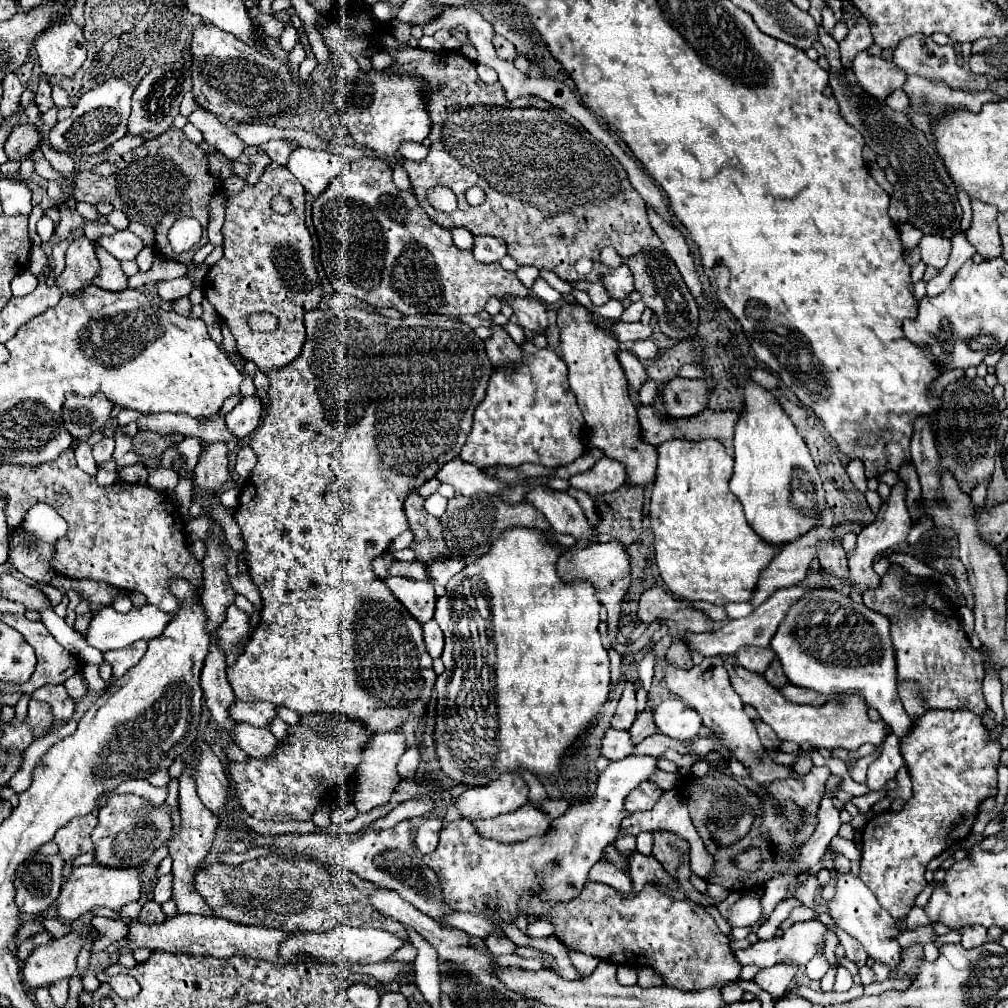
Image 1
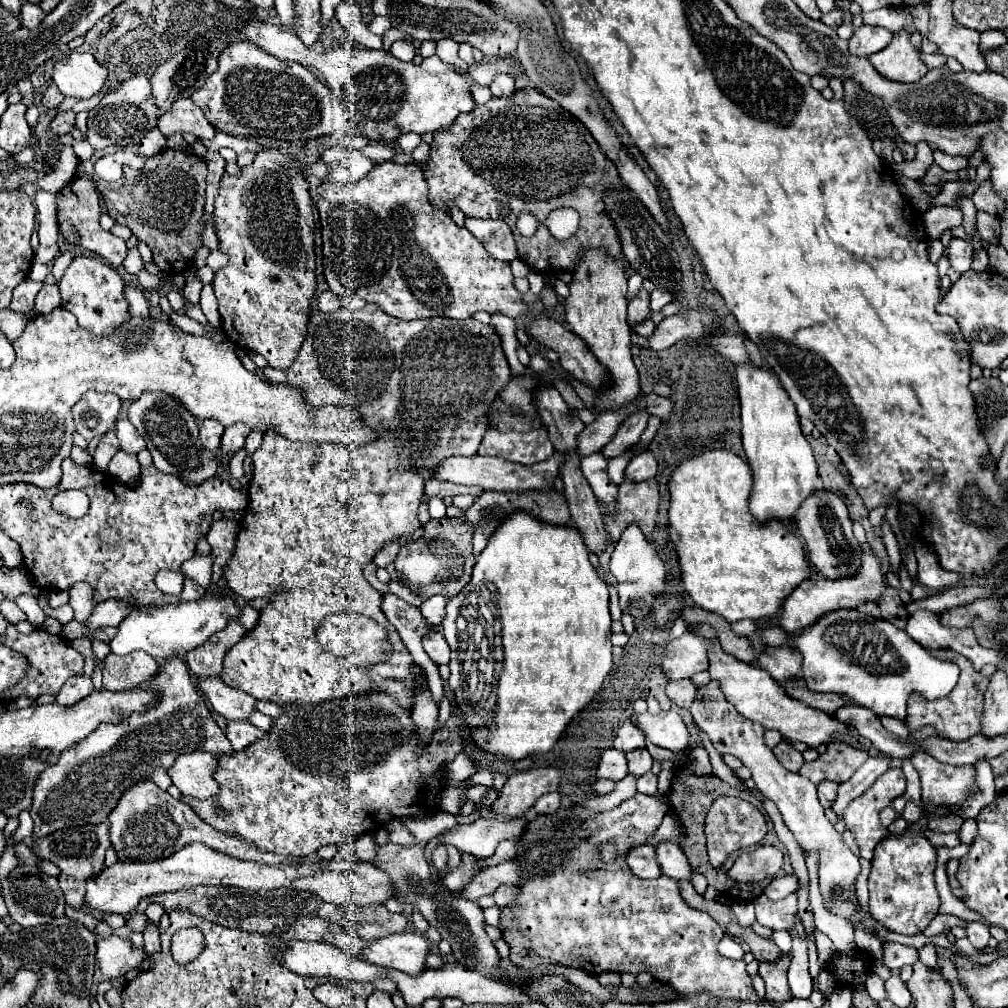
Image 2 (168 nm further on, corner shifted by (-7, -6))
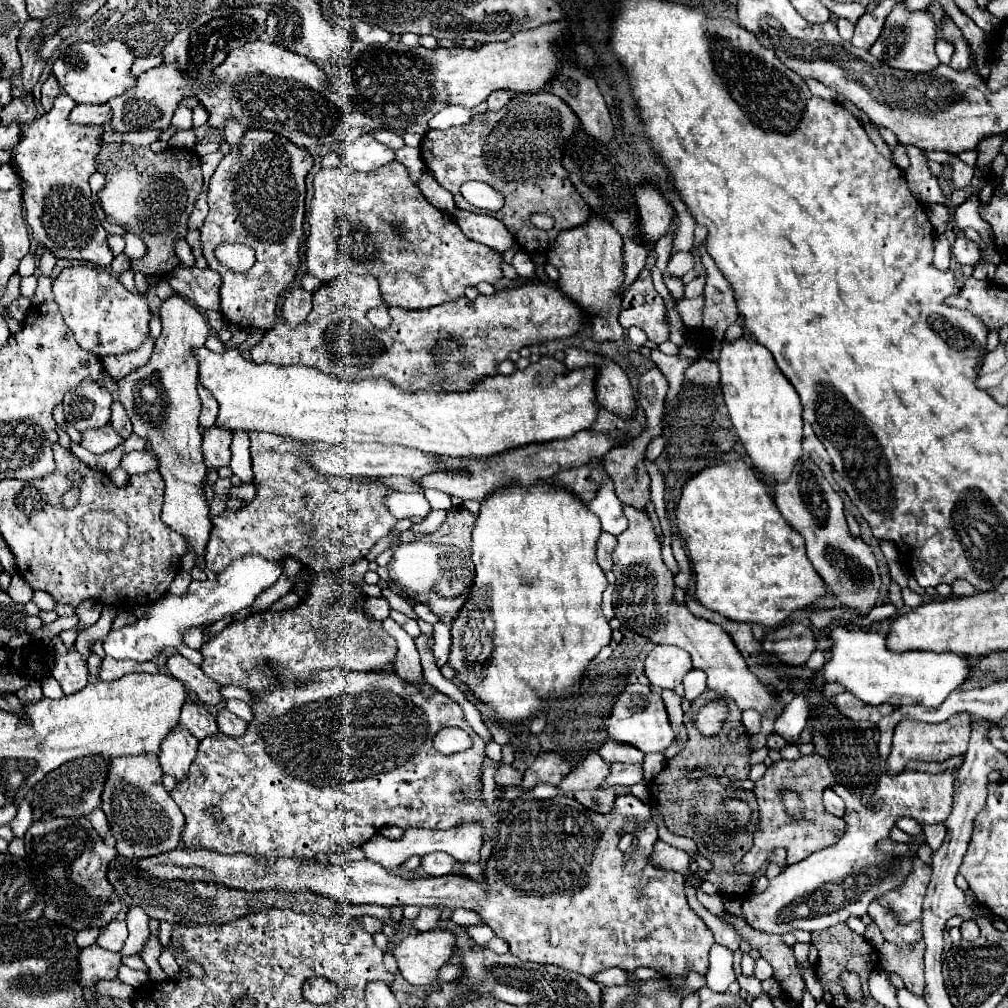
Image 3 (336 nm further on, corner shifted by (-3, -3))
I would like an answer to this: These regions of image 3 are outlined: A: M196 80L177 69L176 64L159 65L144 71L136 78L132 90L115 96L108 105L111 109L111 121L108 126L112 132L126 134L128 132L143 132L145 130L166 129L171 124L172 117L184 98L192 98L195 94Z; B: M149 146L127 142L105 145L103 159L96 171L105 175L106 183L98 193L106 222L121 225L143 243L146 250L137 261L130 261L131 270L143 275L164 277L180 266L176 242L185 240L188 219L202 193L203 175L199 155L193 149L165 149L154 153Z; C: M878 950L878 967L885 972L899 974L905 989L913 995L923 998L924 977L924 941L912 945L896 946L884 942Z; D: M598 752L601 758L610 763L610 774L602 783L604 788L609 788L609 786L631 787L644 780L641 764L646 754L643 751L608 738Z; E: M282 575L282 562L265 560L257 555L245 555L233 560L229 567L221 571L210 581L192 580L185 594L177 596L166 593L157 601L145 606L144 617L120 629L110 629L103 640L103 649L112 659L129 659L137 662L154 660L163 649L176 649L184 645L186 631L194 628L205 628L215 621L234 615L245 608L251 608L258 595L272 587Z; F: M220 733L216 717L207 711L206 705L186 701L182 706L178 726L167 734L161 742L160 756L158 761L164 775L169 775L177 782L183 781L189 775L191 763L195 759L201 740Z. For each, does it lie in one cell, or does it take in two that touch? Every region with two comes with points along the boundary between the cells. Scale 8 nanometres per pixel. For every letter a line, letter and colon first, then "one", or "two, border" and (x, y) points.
A: one
B: one
C: one
D: two, border (610, 764), (615, 761), (638, 762), (640, 764)
E: one
F: two, border (177, 727), (188, 731), (200, 741)

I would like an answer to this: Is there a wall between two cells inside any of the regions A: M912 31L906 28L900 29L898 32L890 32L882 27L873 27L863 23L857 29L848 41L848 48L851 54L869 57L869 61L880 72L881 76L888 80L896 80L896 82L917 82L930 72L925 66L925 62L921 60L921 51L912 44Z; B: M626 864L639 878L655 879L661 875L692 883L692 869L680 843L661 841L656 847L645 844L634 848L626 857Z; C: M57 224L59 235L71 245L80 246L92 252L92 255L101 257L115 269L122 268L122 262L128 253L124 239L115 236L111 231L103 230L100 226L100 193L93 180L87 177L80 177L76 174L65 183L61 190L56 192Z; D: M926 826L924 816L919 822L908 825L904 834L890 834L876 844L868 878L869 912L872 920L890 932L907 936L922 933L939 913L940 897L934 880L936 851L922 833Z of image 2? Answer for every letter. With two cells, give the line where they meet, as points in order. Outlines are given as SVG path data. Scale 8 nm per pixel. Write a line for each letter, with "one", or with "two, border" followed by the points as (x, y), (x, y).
A: two, border (893, 33), (892, 38), (884, 47), (867, 56)
B: two, border (656, 847), (656, 858), (662, 874)
C: one
D: one

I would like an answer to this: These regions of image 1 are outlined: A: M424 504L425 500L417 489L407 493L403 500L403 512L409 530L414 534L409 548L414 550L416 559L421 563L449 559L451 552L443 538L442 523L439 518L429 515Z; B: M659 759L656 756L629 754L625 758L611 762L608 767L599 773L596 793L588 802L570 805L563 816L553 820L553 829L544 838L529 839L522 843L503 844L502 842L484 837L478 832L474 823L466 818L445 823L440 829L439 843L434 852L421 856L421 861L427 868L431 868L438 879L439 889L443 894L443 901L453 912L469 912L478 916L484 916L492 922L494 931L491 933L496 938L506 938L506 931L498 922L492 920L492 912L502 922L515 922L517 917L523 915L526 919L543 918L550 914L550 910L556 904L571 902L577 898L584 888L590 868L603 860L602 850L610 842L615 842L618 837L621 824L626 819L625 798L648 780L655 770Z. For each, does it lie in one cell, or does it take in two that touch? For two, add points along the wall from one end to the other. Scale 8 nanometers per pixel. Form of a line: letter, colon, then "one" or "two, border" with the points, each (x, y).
A: one
B: one

